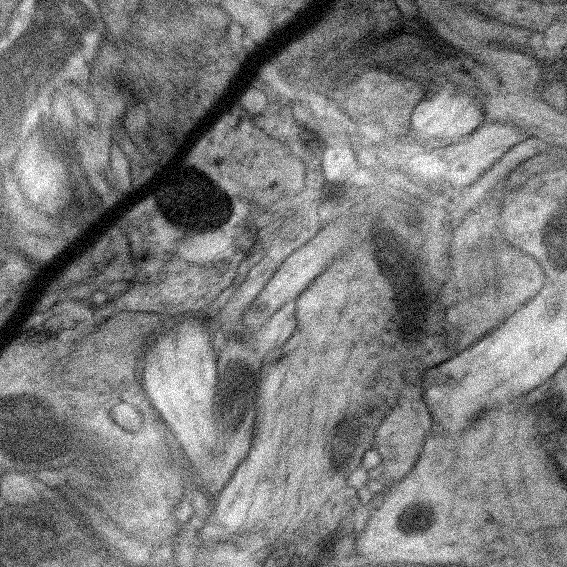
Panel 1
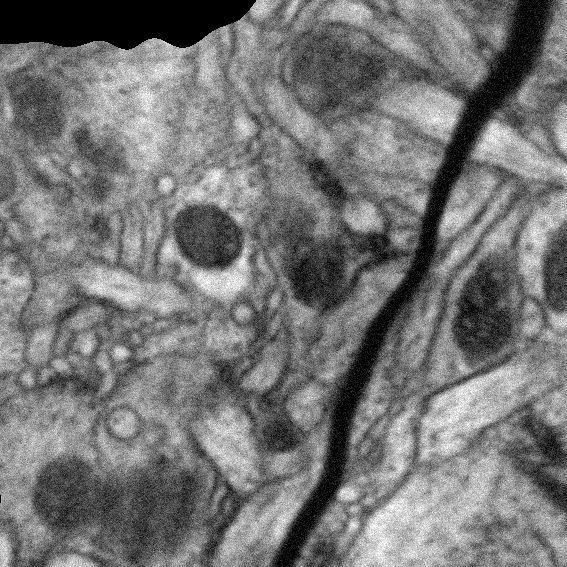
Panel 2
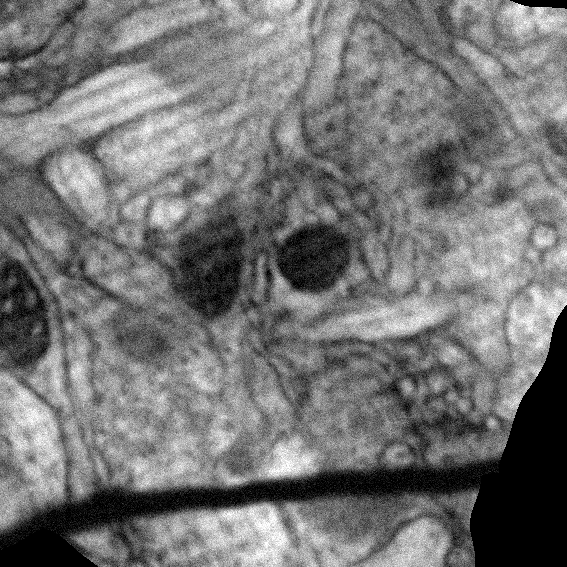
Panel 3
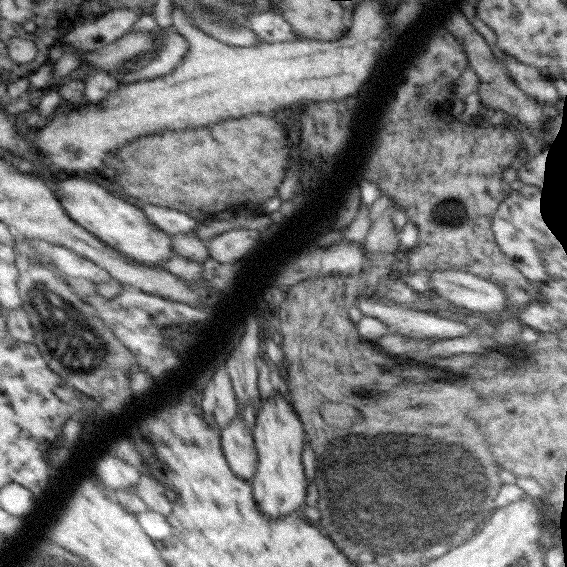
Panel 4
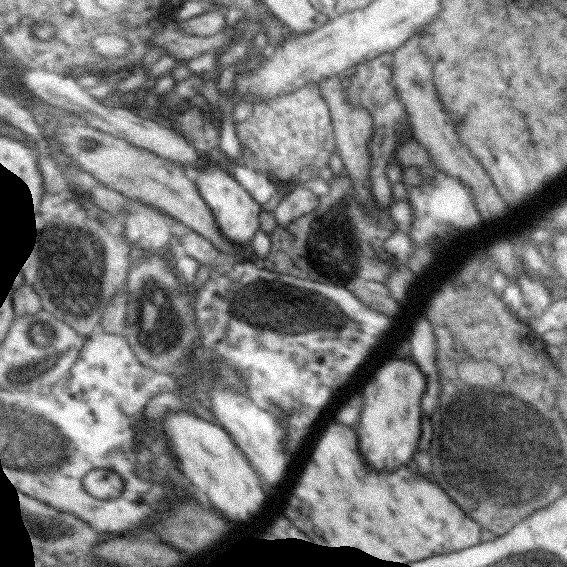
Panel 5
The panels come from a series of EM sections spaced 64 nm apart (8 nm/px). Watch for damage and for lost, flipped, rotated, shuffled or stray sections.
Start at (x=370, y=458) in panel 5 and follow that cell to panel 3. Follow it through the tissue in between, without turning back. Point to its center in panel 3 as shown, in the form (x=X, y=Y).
(x=291, y=467)

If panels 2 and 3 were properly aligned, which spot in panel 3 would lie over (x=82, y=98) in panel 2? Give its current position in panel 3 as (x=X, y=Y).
(x=435, y=106)

